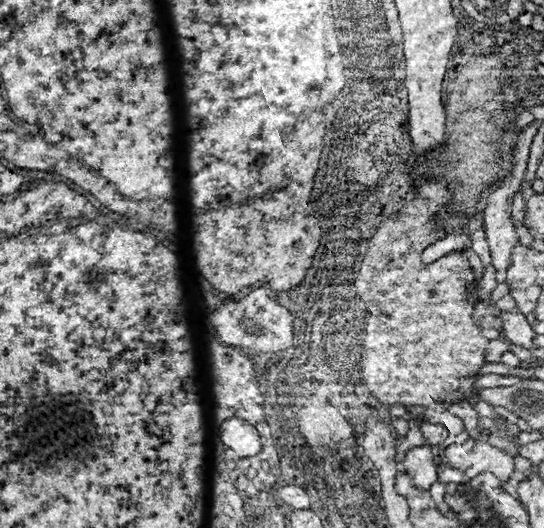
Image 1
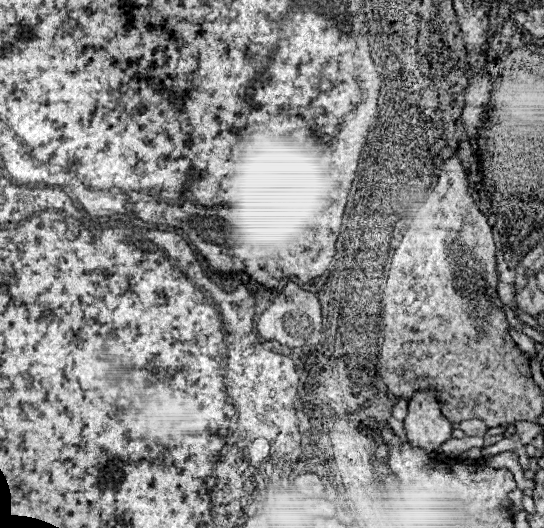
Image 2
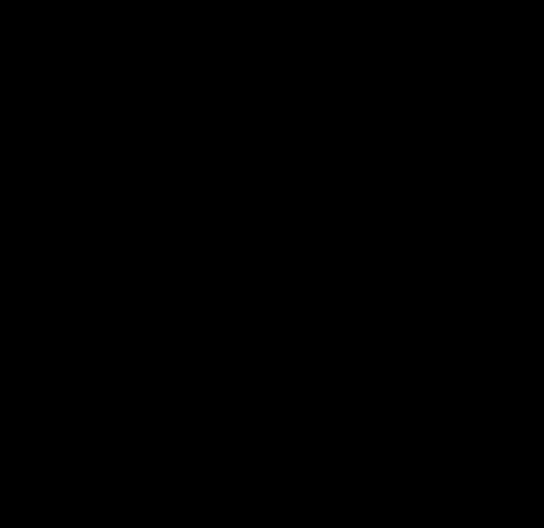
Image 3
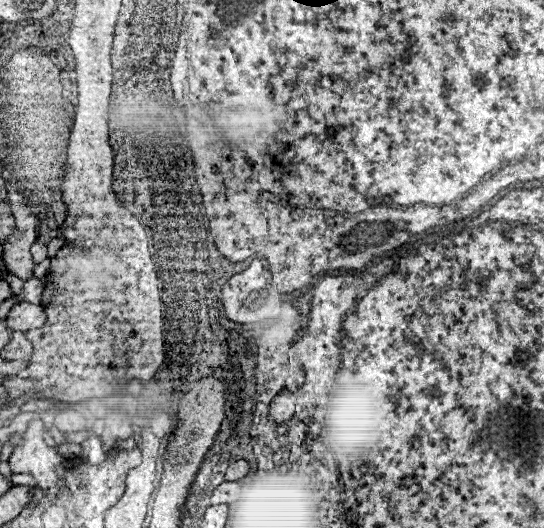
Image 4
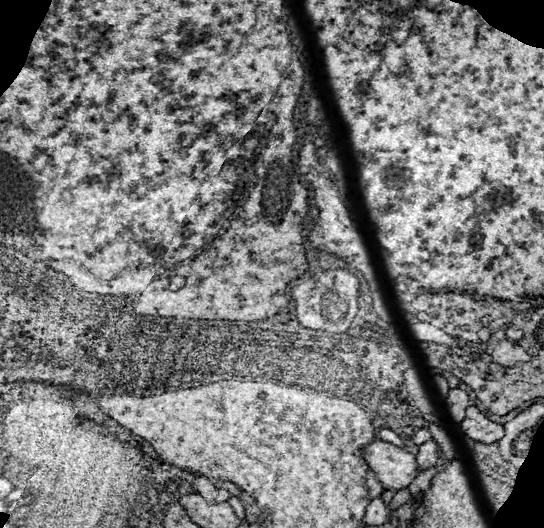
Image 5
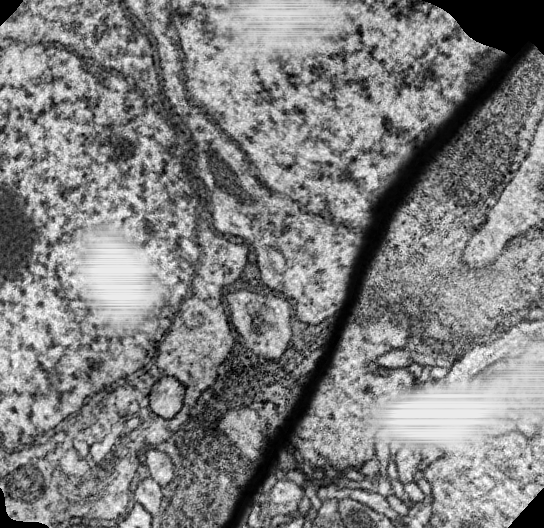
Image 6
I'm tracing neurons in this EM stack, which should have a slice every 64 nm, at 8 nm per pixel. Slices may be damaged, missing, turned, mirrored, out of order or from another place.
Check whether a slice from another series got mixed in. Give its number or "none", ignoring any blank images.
none

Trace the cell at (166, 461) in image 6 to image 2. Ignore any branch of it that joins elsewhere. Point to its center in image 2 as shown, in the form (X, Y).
(307, 484)

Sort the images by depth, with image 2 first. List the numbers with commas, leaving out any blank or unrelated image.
2, 5, 4, 1, 6

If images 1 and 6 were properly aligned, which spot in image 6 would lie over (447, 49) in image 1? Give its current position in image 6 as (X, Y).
(543, 216)

